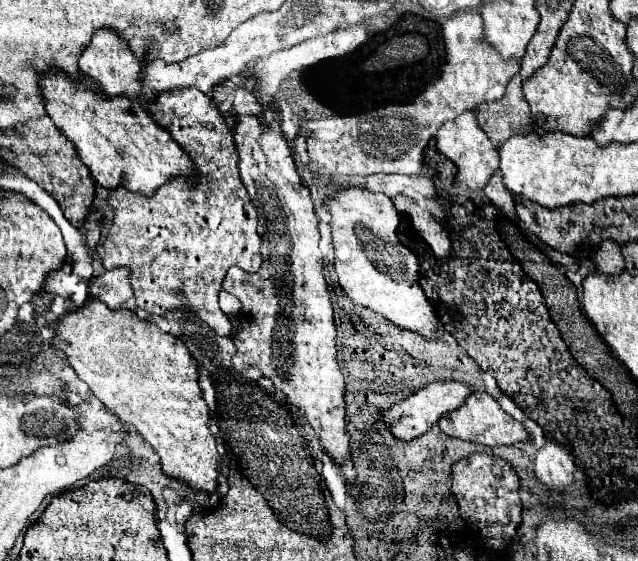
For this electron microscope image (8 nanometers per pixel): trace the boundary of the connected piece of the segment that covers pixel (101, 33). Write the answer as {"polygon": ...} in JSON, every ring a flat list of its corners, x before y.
{"polygon":[[101,27,93,33,89,45,81,53,79,71,85,75,85,81,93,83,95,89,103,91,109,97,113,97,113,95,127,95,129,97,131,95,131,99,135,99,139,95,147,95,139,85,139,73,141,73,139,59,129,49,131,49,129,43,121,35,117,35,117,31,113,31,111,27]]}

